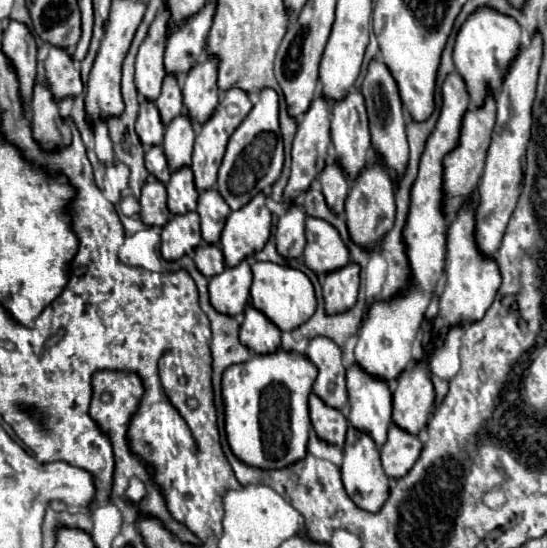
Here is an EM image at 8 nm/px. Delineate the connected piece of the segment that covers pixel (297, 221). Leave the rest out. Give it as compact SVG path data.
M299 203L291 205L289 211L279 219L275 241L277 251L285 259L301 259L305 247L305 211Z

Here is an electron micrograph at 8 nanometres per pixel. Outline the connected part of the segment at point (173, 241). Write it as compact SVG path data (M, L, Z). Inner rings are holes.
M175 215L161 231L161 255L165 261L177 261L201 245L199 215Z

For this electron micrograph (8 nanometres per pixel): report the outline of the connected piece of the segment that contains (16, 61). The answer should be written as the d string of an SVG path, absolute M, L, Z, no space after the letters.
M11 21L3 33L3 51L9 63L13 63L13 71L17 71L17 83L21 83L21 103L25 103L27 115L37 75L37 45L33 33L25 25Z

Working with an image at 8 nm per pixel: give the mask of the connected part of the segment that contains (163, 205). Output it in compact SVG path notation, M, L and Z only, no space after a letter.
M151 177L145 183L139 203L141 203L139 217L147 227L163 227L169 221L171 213L167 209L167 191L165 185L155 177Z

